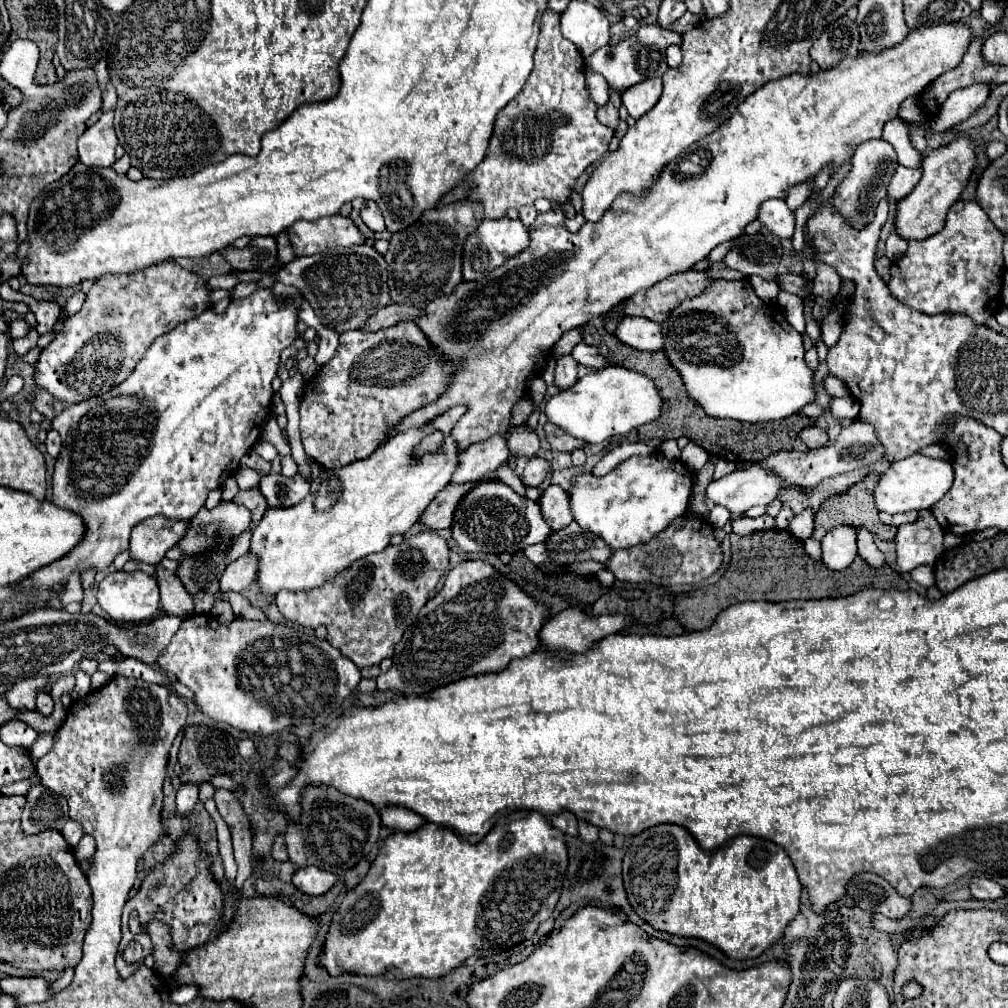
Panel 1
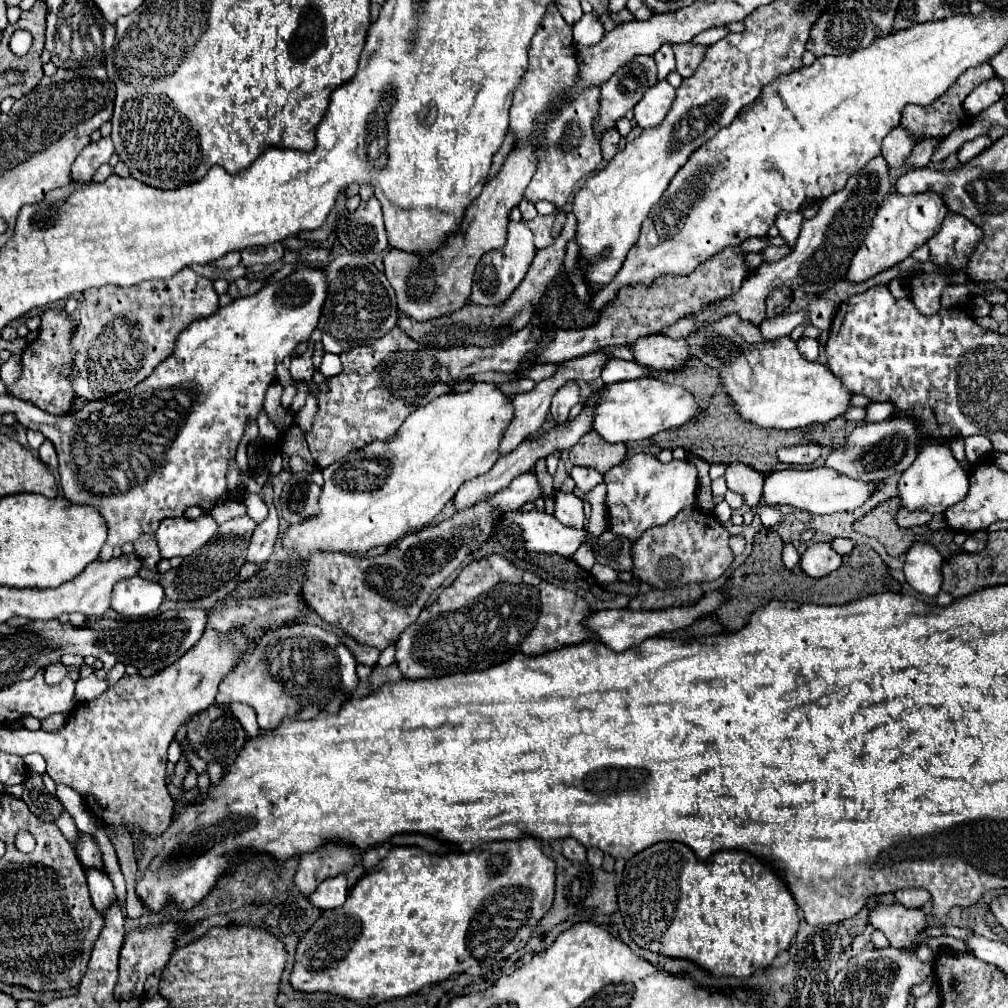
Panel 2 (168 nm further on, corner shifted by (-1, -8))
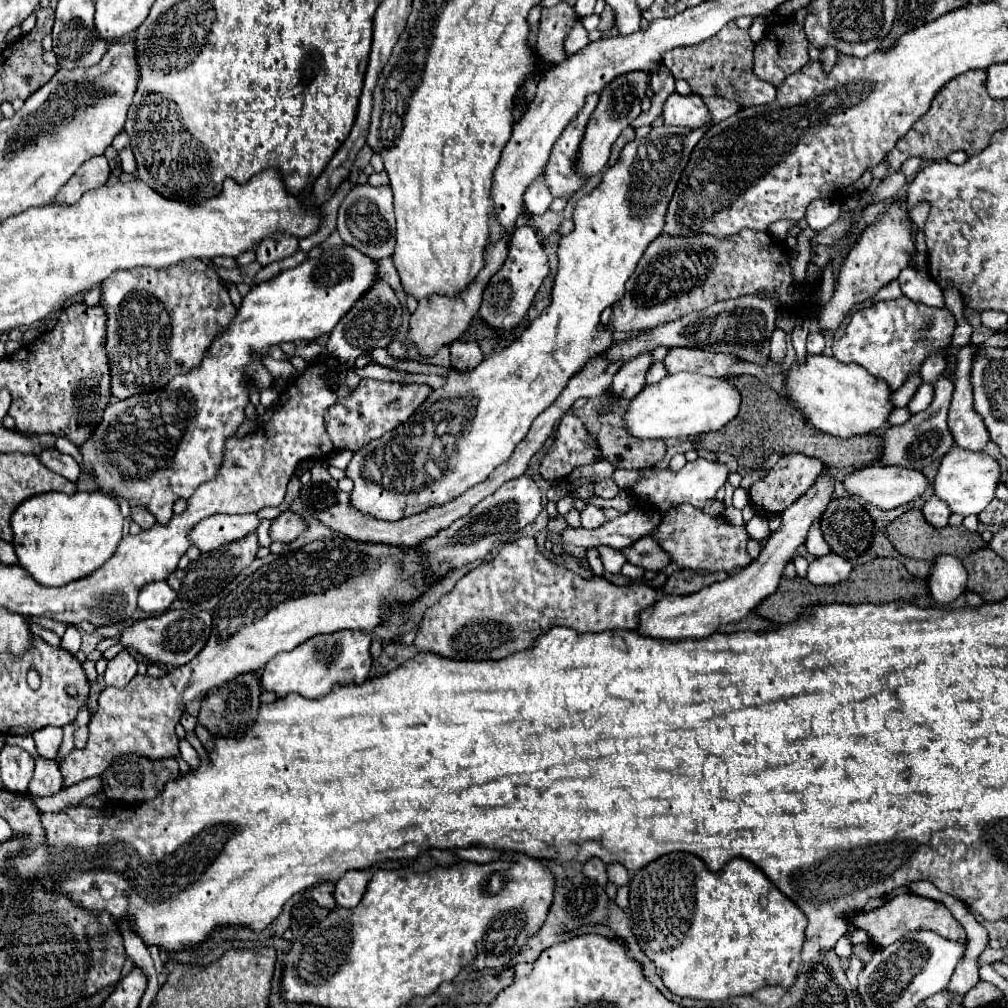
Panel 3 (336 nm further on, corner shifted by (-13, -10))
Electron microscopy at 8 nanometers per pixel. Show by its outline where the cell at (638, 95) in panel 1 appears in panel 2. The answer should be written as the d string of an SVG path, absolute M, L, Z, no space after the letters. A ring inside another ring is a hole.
M664 80L648 88L644 98L634 106L634 118L640 128L658 126L668 110L672 108L672 102L676 98L676 90Z

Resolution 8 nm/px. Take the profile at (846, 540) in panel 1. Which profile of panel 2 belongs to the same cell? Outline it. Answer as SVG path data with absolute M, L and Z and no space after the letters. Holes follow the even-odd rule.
M820 542L810 546L802 558L800 558L800 568L810 576L810 578L824 578L830 572L838 570L842 564L842 556L838 556L830 544Z

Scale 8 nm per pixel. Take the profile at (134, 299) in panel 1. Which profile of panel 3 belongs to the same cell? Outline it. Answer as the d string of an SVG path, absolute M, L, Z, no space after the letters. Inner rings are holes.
M202 260L182 262L182 266L174 266L174 270L134 270L134 276L136 286L132 290L128 290L128 272L118 272L100 286L100 306L108 316L106 358L110 366L110 392L118 400L166 386L176 374L184 374L184 370L198 366L206 346L214 340L214 334L222 332L236 314L226 286L220 278L216 280L218 274Z

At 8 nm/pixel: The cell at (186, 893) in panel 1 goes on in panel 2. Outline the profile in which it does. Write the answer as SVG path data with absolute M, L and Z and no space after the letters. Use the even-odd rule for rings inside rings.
M166 922L162 926L146 928L146 930L136 930L132 932L120 952L120 966L118 966L118 982L114 988L114 998L116 1000L132 1000L140 998L144 992L144 982L146 978L156 970L164 968L166 962L170 960L170 954L176 950L176 938L182 934L182 928L178 928L176 922Z

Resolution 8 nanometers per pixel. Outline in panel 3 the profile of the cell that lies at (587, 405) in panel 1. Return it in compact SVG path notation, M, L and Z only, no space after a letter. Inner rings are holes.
M674 374L656 384L646 384L642 392L628 404L624 414L624 428L630 436L642 440L668 440L668 438L696 438L698 434L712 432L728 424L740 406L740 394L724 378L710 378L700 374Z

